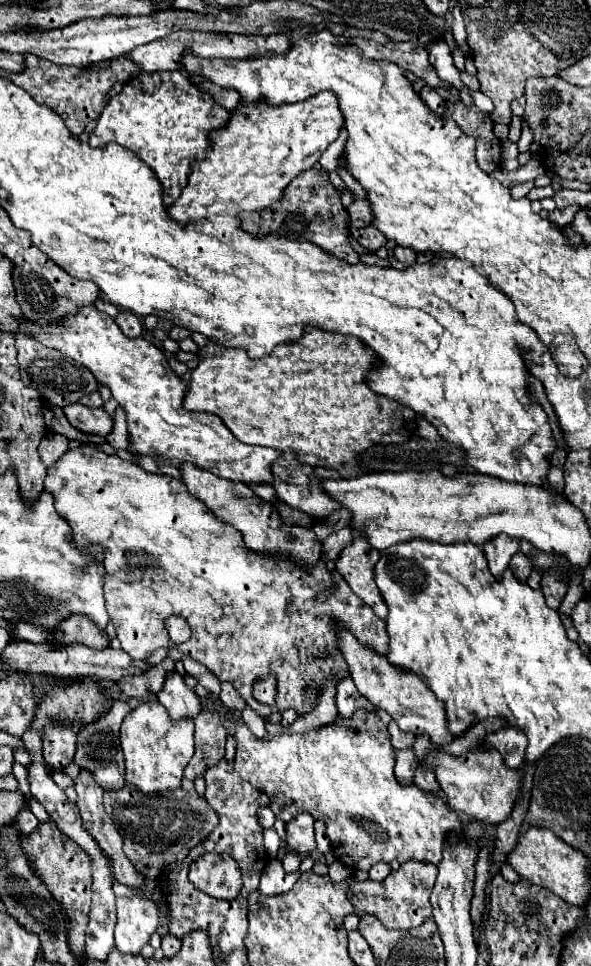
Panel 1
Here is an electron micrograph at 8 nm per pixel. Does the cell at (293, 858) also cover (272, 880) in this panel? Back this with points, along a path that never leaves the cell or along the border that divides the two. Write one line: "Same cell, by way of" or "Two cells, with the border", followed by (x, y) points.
Two cells, with the border (280, 857), (283, 869), (286, 872), (292, 873), (299, 870)

